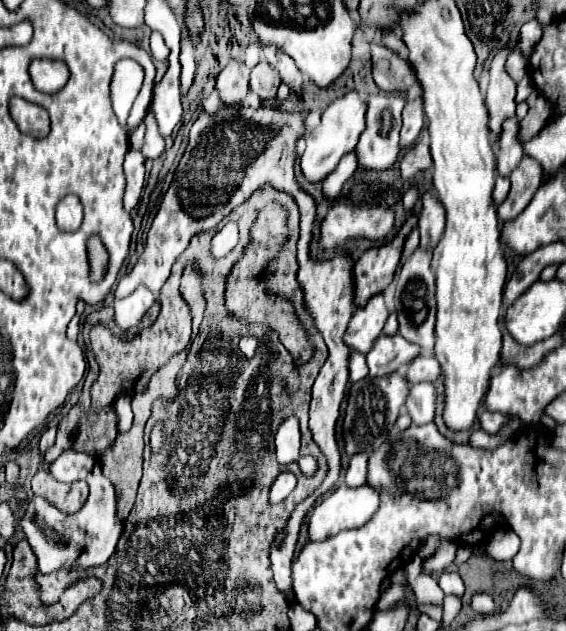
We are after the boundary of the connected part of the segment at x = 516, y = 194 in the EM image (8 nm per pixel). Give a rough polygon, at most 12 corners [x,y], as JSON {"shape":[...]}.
{"shape":[[524,155],[510,173],[500,221],[514,219],[530,203],[542,177],[540,163]]}

